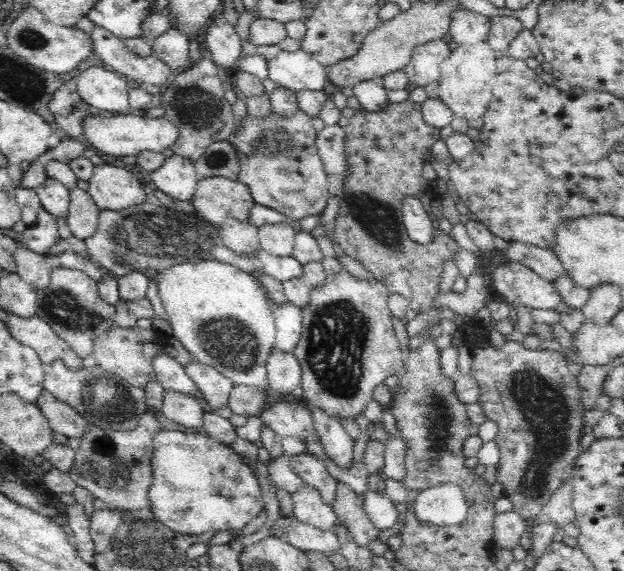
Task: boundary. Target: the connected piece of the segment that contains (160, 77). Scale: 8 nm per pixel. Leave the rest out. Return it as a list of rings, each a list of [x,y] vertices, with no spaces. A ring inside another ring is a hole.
[[[95,26],[90,32],[93,39],[93,52],[111,66],[115,73],[140,84],[163,84],[169,76],[171,69],[160,59],[148,56],[141,58],[127,49],[122,37],[115,36],[106,28]]]

